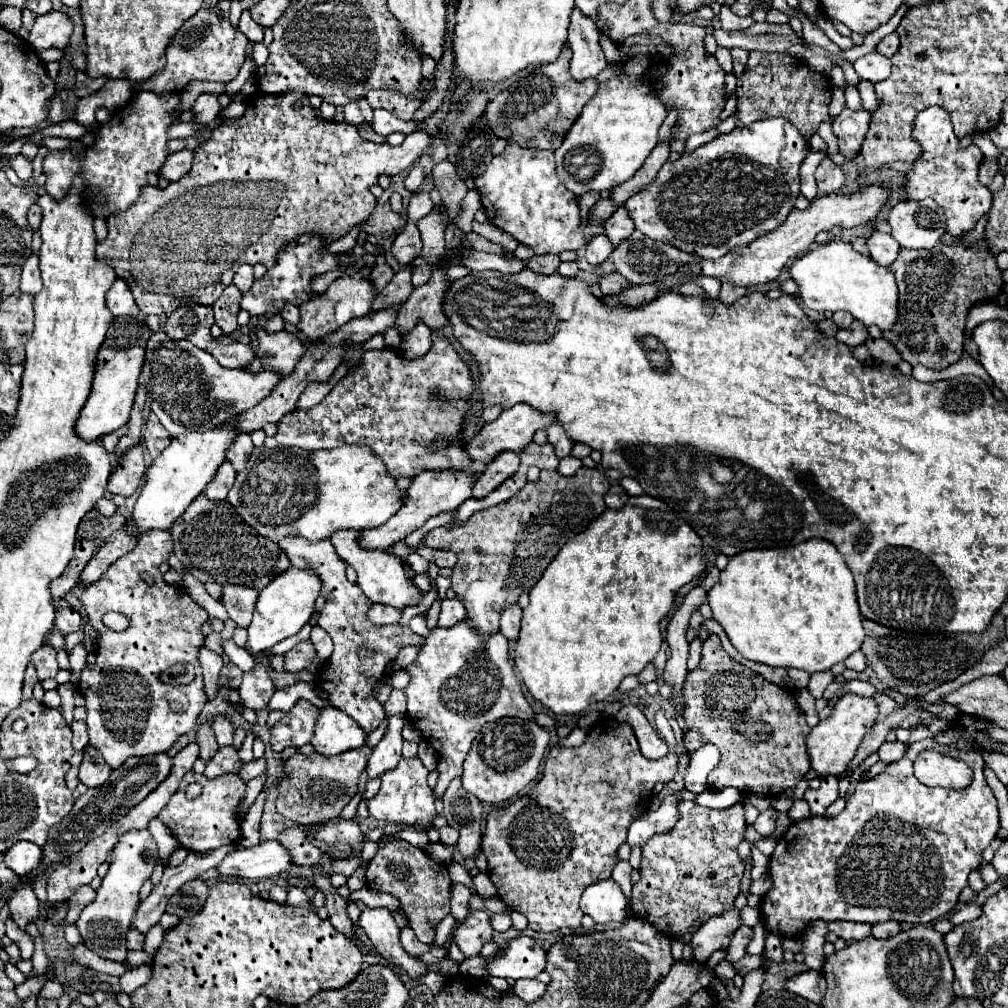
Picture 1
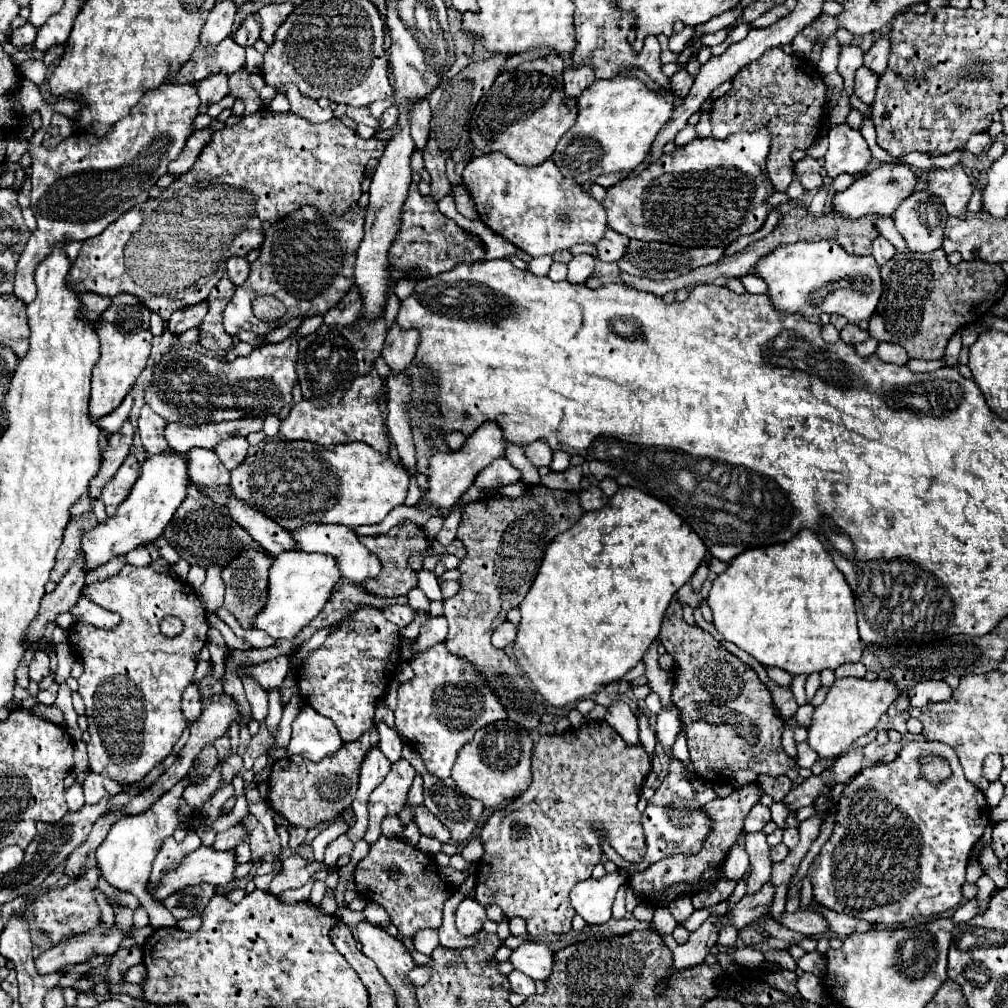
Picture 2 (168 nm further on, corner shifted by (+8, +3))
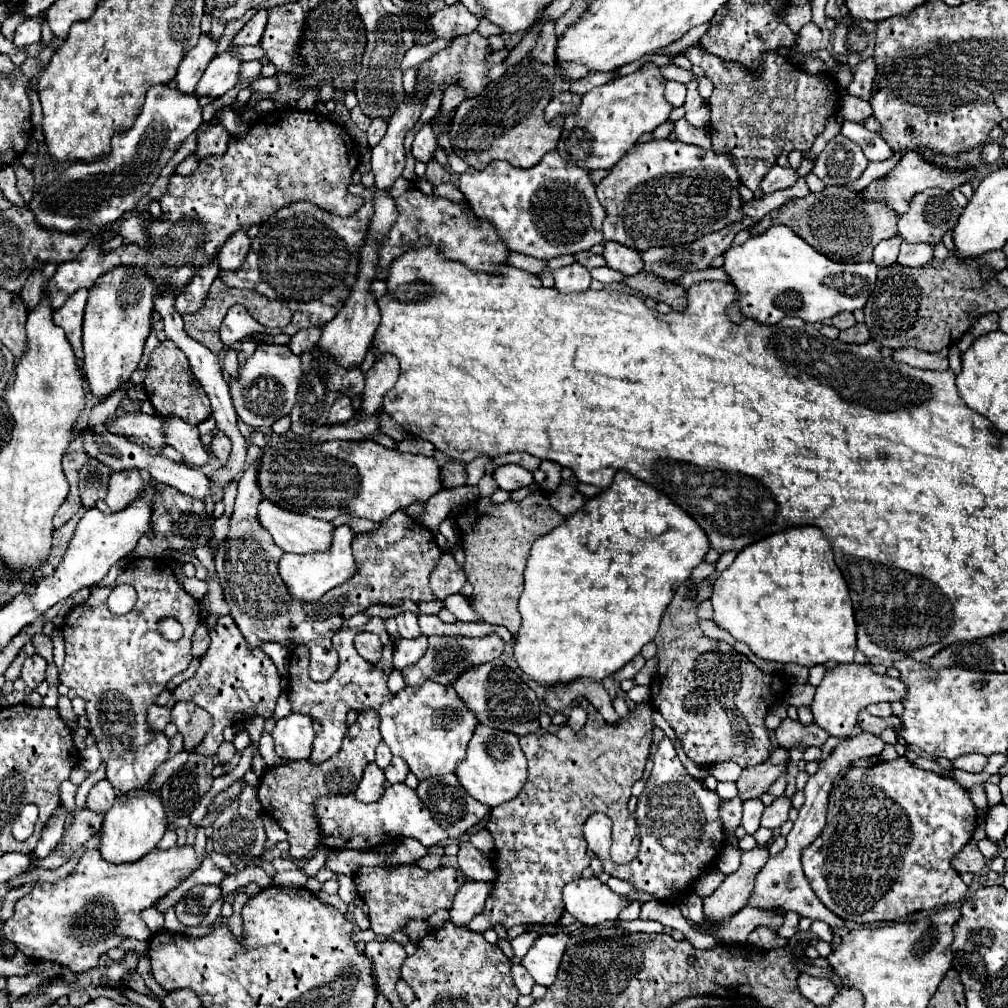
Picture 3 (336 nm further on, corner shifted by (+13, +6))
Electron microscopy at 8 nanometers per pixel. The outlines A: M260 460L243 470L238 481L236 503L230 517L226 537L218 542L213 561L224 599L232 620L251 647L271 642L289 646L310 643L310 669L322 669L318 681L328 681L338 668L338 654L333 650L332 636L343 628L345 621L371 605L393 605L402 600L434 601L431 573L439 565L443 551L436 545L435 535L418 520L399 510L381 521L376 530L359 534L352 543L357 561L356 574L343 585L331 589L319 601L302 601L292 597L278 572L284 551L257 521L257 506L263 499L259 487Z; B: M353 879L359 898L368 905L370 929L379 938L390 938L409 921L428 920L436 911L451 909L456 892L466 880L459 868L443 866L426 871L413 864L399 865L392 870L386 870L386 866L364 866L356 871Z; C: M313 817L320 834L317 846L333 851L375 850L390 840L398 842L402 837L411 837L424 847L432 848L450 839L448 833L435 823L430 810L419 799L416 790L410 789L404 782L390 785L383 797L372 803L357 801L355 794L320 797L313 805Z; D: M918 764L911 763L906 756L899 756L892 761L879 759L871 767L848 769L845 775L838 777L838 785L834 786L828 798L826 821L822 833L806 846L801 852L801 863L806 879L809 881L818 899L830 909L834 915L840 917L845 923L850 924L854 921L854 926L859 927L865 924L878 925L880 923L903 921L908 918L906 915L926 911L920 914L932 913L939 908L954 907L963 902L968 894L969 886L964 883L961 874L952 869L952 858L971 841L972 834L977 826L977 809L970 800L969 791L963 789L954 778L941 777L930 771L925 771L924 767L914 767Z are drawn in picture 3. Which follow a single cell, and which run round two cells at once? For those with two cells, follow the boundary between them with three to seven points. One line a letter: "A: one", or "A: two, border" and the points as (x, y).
A: one
B: one
C: one
D: one

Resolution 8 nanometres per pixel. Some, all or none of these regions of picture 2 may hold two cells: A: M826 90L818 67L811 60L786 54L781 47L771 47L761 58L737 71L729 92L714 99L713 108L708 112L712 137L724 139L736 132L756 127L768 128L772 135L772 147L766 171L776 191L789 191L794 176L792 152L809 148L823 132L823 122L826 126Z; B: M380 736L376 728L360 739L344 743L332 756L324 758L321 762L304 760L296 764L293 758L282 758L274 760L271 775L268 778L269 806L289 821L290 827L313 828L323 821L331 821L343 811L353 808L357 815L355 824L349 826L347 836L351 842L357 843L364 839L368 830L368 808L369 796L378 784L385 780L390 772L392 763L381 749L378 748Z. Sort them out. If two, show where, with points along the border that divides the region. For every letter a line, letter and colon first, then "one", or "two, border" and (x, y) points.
A: one
B: two, border (377, 745), (373, 745), (364, 754), (360, 762), (357, 789), (350, 804), (351, 806)

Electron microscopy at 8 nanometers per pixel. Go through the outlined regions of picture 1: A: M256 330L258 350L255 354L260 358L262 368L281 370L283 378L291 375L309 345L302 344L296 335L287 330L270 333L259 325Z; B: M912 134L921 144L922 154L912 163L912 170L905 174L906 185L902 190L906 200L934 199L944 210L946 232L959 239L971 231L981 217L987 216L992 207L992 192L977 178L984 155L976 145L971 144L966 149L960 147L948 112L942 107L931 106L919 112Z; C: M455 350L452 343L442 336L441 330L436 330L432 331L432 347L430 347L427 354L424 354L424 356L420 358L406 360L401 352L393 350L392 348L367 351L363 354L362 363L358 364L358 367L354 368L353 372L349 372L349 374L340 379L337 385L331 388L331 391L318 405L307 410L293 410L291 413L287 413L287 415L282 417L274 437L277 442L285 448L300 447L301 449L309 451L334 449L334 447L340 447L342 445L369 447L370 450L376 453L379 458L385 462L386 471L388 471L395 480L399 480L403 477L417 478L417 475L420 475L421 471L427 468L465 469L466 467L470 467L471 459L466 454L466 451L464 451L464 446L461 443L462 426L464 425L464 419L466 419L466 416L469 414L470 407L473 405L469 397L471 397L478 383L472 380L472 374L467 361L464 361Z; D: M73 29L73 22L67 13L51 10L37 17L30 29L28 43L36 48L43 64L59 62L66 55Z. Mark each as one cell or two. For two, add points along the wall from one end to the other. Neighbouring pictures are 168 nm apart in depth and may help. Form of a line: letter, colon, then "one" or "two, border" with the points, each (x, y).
A: one
B: one
C: one
D: two, border (36, 50), (38, 48), (58, 48), (65, 51)

